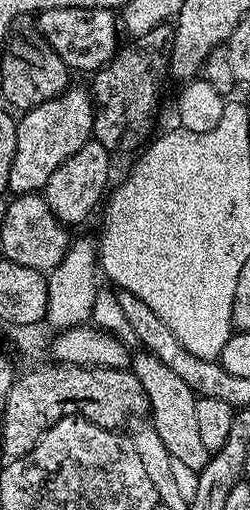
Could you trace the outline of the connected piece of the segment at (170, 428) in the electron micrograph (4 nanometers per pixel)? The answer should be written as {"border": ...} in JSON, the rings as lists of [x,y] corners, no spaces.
{"border":[[[138,349],[132,355],[131,369],[139,384],[143,384],[143,392],[149,401],[148,417],[151,419],[153,430],[159,432],[159,440],[163,440],[167,452],[175,460],[187,464],[187,468],[200,472],[209,463],[211,452],[204,446],[197,427],[195,404],[198,395],[193,393],[190,386],[183,384],[182,378],[177,373],[171,372],[171,368],[167,368],[167,364],[159,360],[159,356],[146,350]]]}

